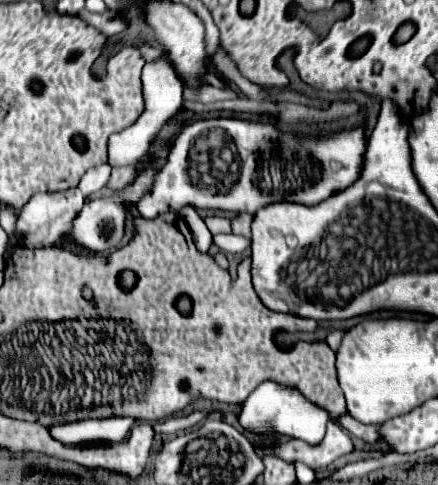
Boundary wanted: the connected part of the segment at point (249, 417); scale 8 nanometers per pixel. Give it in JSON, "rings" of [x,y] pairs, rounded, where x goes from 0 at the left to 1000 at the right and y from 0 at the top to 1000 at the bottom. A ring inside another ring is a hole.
{"rings":[[[632,788],[591,792],[573,808],[573,816],[555,829],[555,845],[546,854],[546,870],[564,891],[596,887],[596,895],[600,895],[600,882],[605,882],[605,891],[628,887],[632,895],[701,907],[710,915],[724,915],[742,899],[742,878],[751,866],[756,866],[756,858],[747,845],[719,837],[715,829],[705,833],[701,825],[692,825],[692,812],[683,804],[655,800],[651,792],[632,792]]]}

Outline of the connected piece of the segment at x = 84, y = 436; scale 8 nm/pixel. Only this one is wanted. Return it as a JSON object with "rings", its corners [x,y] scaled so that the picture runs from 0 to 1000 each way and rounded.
{"rings":[[[258,858],[249,866],[185,866],[176,874],[135,874],[112,882],[112,891],[130,907],[144,907],[144,915],[253,915],[258,907],[285,907],[304,874],[304,862]]]}

